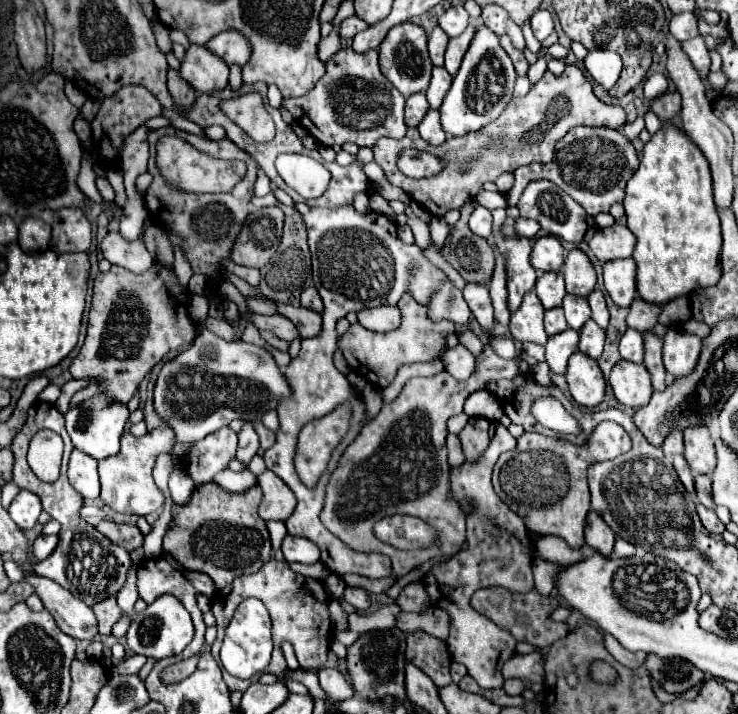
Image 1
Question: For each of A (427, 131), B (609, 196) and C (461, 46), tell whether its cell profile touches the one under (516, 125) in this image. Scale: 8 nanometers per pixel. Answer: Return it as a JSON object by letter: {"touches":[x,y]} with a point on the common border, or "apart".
{"A":{"touches":[428,142]},"B":{"touches":[553,153]},"C":"apart"}

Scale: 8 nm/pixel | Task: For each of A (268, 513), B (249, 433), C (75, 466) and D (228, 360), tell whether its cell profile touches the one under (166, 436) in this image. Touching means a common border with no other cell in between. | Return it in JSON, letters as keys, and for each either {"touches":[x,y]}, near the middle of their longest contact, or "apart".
{"A":"apart","B":"apart","C":{"touches":[98,477]},"D":{"touches":[172,431]}}

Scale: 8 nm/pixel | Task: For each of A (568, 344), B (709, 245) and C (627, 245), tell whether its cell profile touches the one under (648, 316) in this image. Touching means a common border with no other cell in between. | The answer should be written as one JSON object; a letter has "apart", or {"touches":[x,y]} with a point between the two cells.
{"A":"apart","B":{"touches":[648,301]},"C":"apart"}

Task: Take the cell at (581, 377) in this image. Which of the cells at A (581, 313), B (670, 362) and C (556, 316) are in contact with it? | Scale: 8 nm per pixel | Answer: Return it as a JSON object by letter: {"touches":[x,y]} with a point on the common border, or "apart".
{"A":"apart","B":"apart","C":"apart"}

